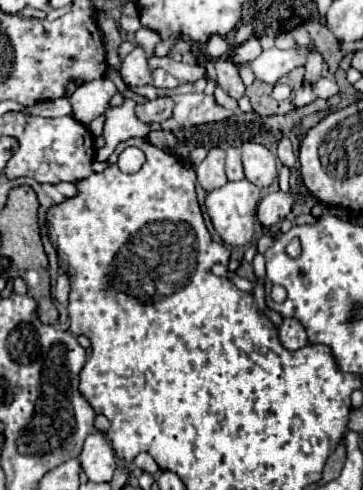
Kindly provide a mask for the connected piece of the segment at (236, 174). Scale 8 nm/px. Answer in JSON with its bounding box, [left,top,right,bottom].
[226,148,244,180]

